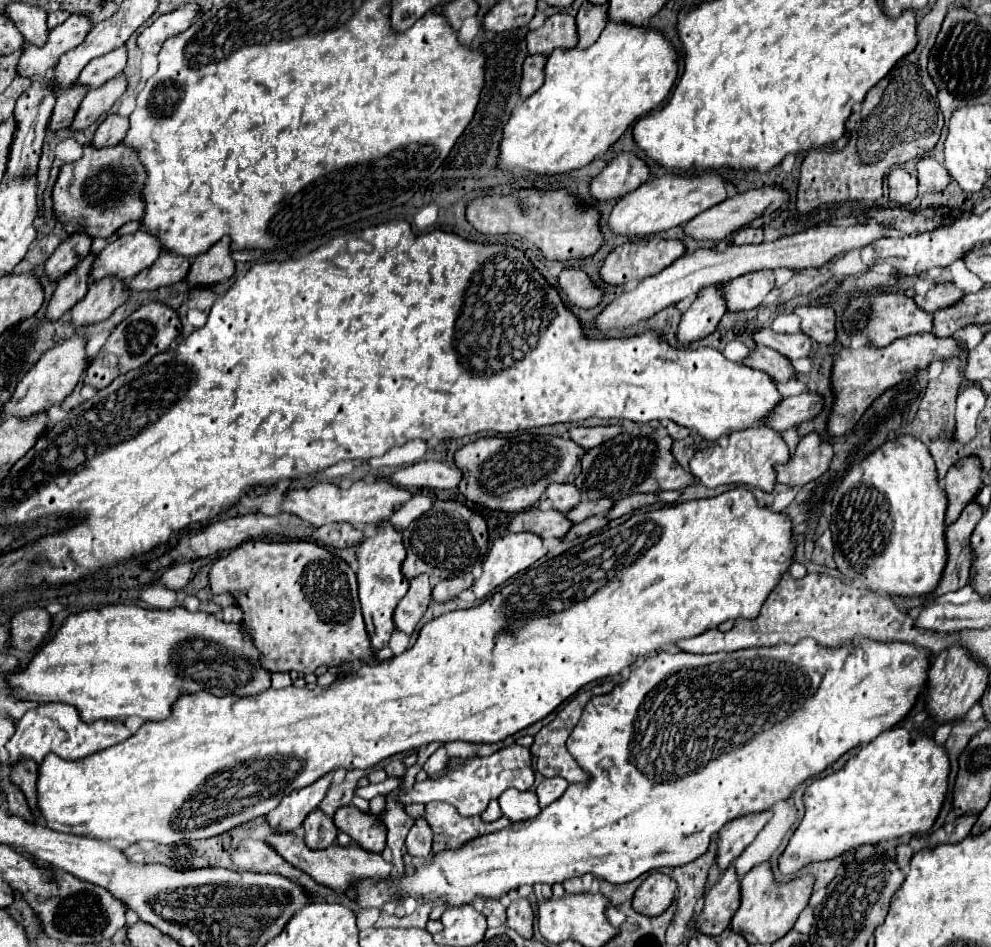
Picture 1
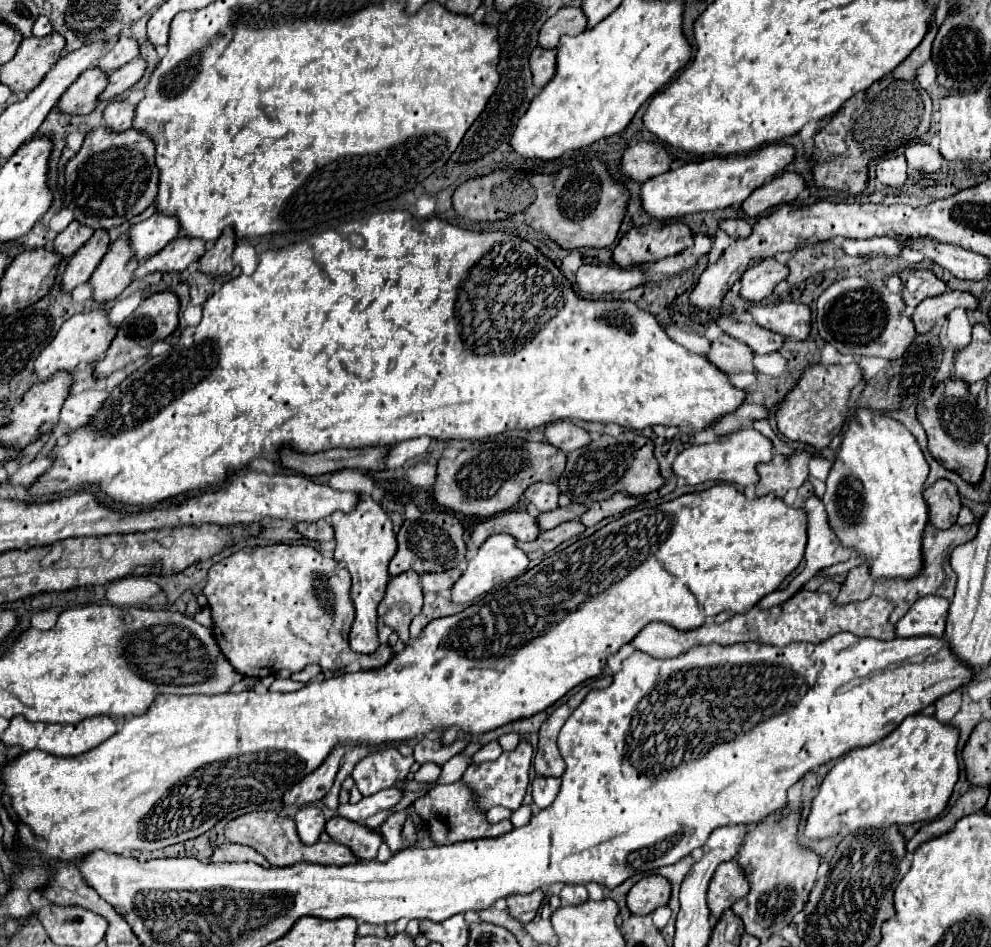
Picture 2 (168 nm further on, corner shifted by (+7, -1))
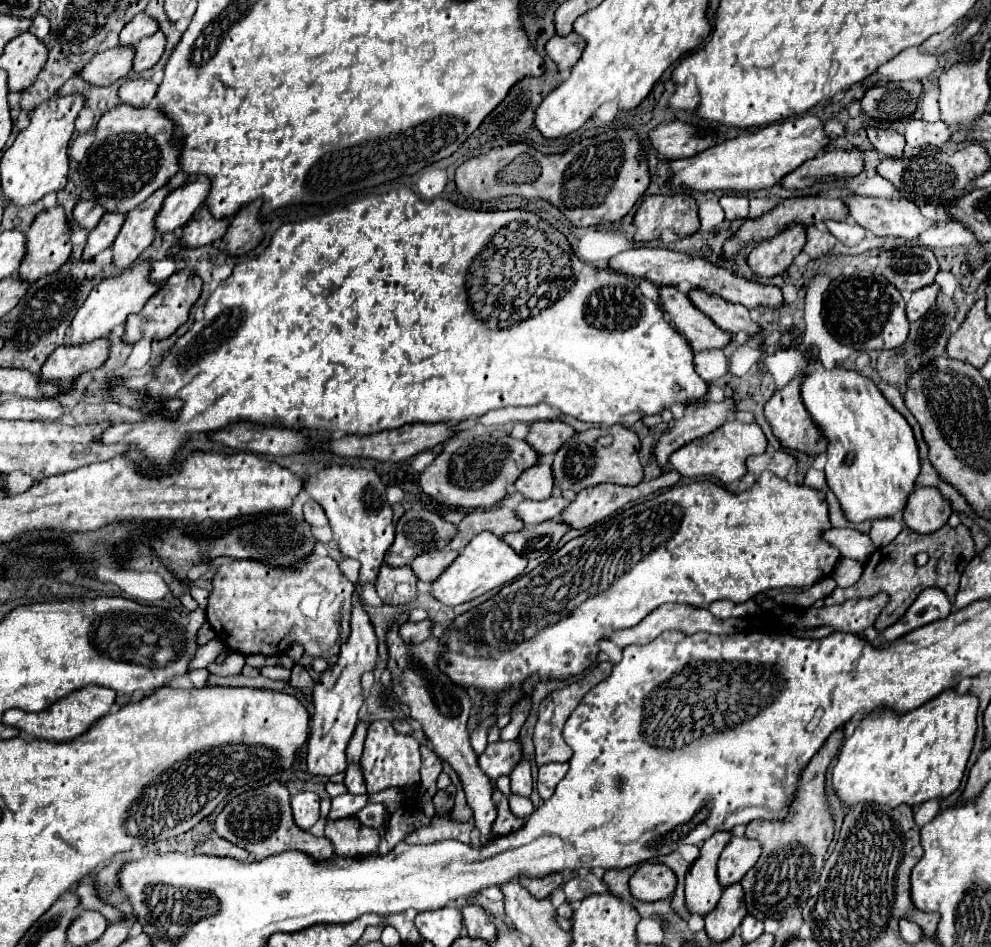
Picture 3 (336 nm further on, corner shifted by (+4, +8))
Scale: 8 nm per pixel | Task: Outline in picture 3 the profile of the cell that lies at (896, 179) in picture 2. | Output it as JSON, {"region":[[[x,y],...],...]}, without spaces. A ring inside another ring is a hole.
{"region":[[[866,127],[866,131],[868,131],[868,139],[880,153],[888,157],[902,157],[902,151],[906,145],[904,135],[900,135],[898,131],[884,131],[876,127]]]}

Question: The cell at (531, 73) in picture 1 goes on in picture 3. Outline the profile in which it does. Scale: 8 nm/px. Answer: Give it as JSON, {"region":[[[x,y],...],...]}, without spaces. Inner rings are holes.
{"region":[[[574,31],[566,37],[554,35],[548,43],[546,43],[546,53],[558,63],[560,69],[570,69],[576,65],[576,61],[580,59],[584,51],[584,39],[580,39],[580,35],[576,35]]]}

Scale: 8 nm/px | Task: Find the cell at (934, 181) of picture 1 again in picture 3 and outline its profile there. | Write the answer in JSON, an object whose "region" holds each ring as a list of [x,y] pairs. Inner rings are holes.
{"region":[[[910,119],[904,137],[910,147],[942,147],[950,139],[950,127],[944,121],[926,123],[922,119]]]}

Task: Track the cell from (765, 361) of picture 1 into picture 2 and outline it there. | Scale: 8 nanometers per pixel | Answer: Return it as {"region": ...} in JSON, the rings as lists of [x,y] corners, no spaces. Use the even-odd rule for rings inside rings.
{"region":[[[723,334],[723,336],[719,336],[717,340],[711,342],[711,350],[709,350],[707,358],[719,370],[723,370],[727,374],[731,374],[731,372],[757,374],[757,368],[753,364],[753,358],[755,358],[753,350],[747,344],[735,340],[735,338],[727,336],[727,334]]]}

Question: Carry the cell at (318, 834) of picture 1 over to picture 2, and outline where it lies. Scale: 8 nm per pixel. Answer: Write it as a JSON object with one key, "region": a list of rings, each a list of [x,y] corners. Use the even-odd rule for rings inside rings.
{"region":[[[311,804],[301,808],[295,814],[295,824],[297,824],[297,832],[303,844],[315,844],[321,836],[321,832],[325,830],[325,818],[319,806]]]}

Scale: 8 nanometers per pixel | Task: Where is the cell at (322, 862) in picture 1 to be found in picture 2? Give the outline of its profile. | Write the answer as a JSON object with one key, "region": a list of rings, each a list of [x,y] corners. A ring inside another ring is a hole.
{"region":[[[251,812],[245,816],[239,816],[235,820],[231,820],[225,828],[225,836],[231,842],[237,844],[245,844],[255,848],[259,854],[263,854],[273,866],[293,866],[299,862],[311,862],[311,864],[325,864],[325,866],[345,866],[345,864],[355,864],[359,862],[353,852],[343,846],[343,844],[335,844],[335,842],[319,842],[315,846],[305,846],[301,844],[295,824],[291,818],[287,816],[279,816],[273,812]]]}

